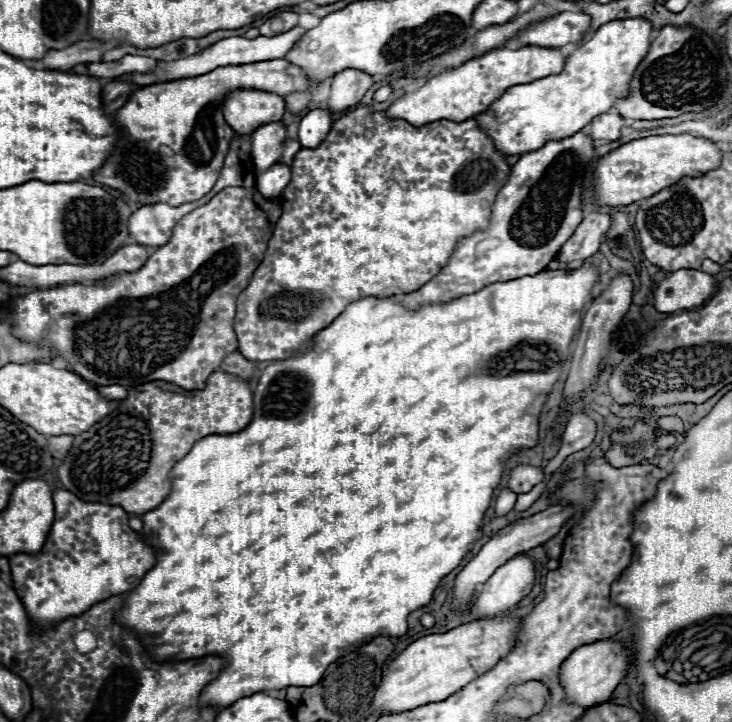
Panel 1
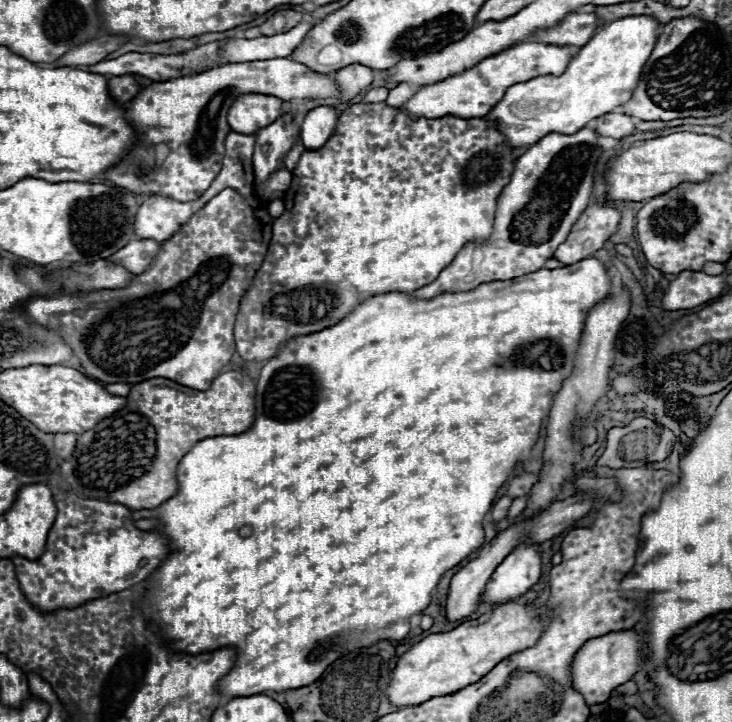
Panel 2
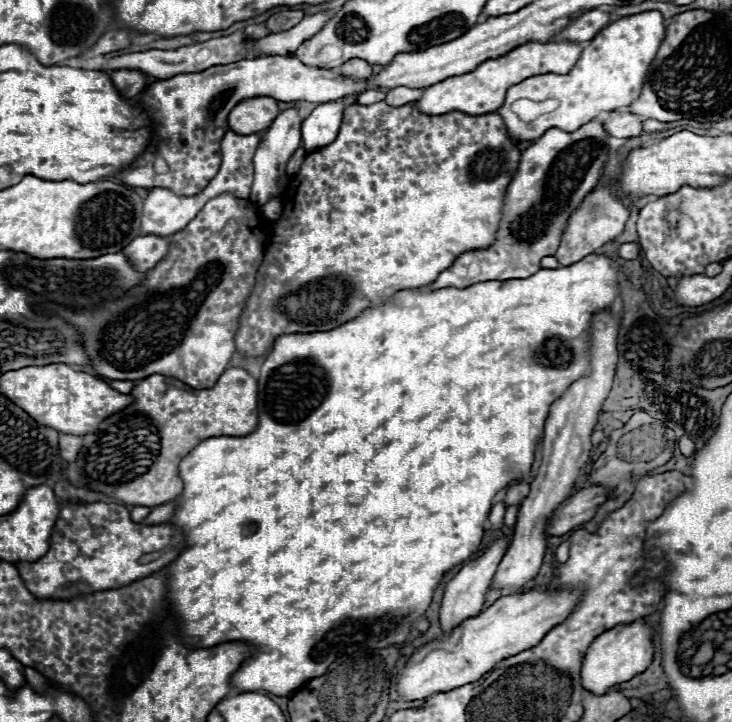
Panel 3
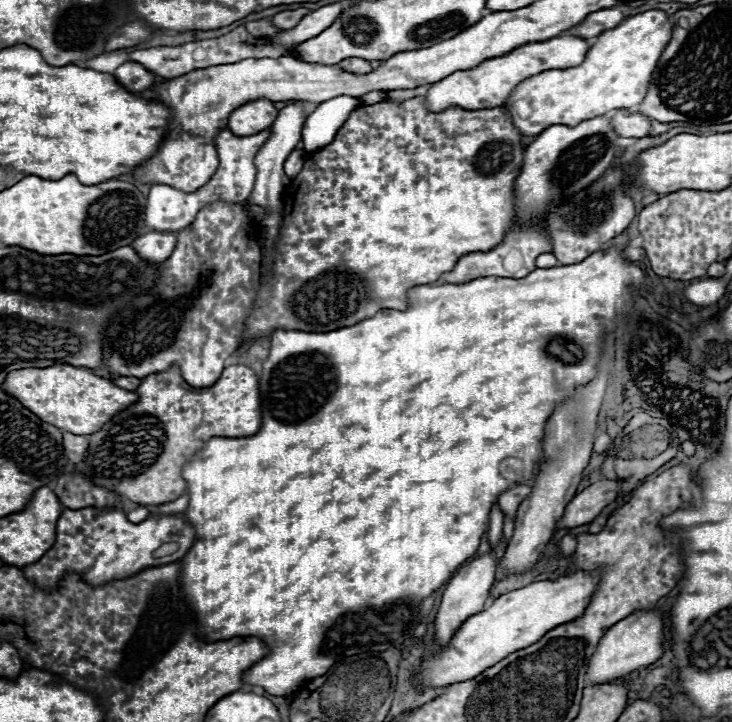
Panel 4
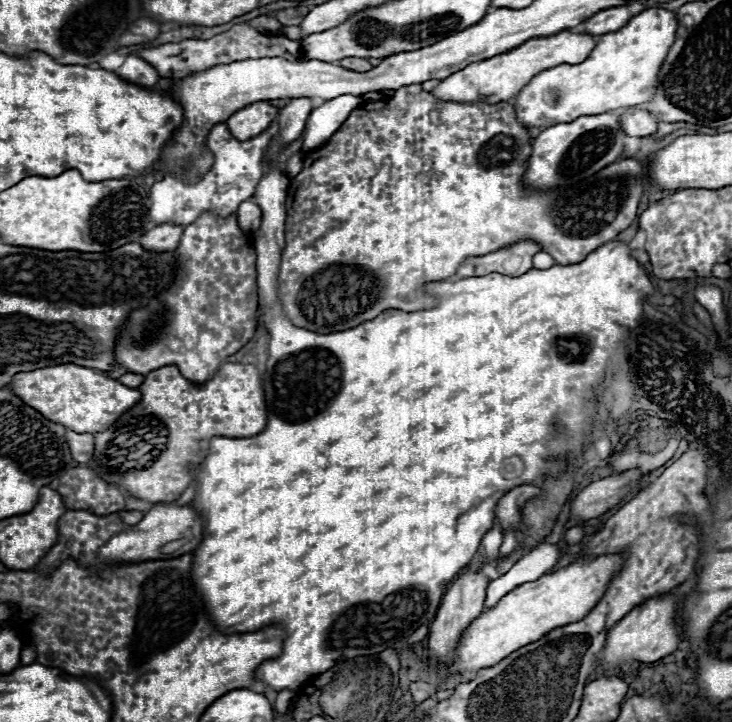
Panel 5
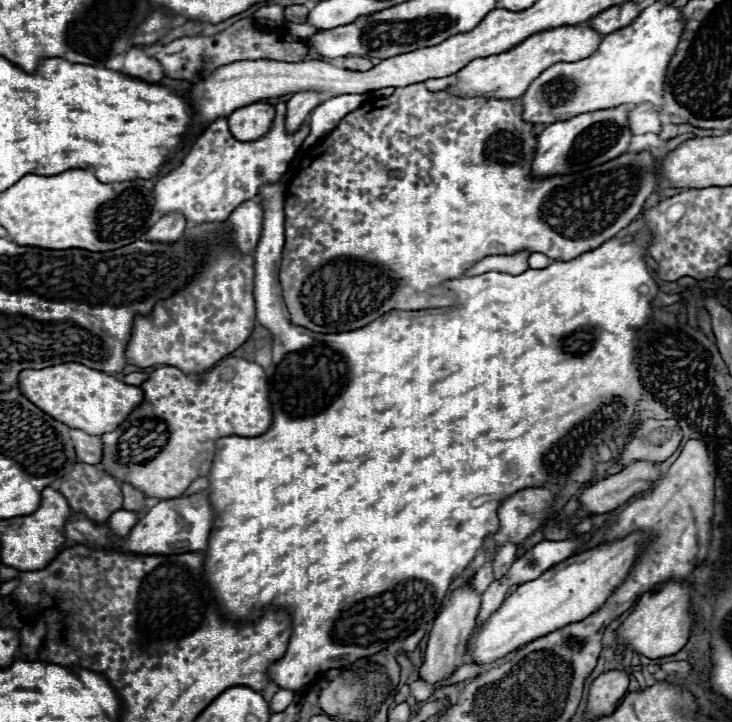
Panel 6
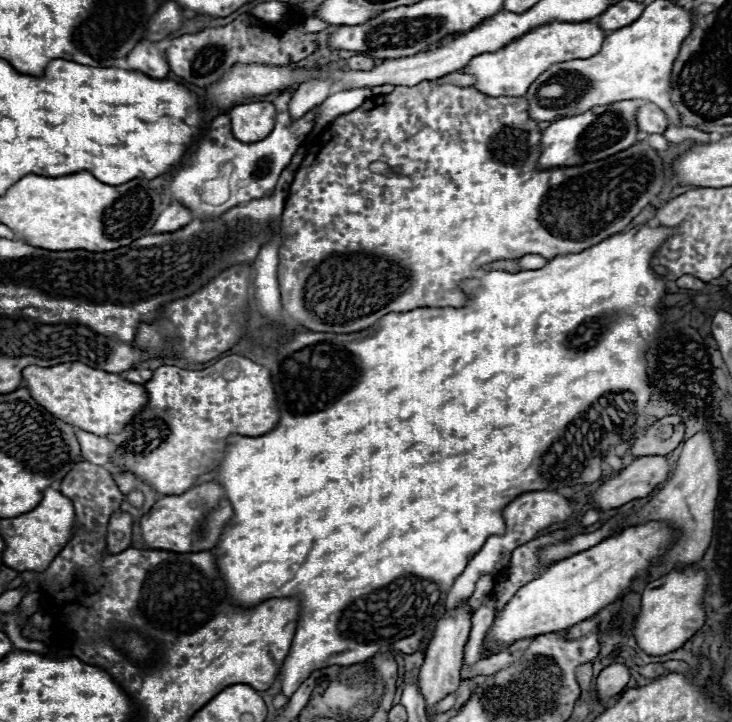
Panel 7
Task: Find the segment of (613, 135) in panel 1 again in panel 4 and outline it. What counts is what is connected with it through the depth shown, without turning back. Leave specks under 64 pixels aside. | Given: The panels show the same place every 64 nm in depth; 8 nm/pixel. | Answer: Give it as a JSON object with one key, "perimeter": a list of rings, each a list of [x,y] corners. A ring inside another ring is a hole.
{"perimeter":[[[618,110],[610,116],[610,124],[616,134],[624,138],[642,138],[650,132],[650,120],[646,116],[640,116],[640,112]]]}

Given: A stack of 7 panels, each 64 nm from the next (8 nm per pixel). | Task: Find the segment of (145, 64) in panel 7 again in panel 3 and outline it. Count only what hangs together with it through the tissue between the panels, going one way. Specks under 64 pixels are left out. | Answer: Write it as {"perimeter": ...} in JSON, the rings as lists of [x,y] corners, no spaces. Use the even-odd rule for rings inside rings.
{"perimeter":[[[120,70],[110,74],[114,88],[124,96],[124,98],[134,98],[140,94],[146,86],[146,76],[138,70]]]}

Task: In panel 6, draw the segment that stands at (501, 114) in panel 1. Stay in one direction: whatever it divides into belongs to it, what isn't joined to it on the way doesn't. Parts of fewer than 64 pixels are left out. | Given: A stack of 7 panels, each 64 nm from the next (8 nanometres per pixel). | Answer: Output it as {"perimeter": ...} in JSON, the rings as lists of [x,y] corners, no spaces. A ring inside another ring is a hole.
{"perimeter":[[[654,2],[642,10],[632,24],[606,34],[592,56],[580,62],[560,62],[546,68],[520,96],[524,106],[522,118],[530,124],[554,124],[556,120],[570,120],[584,112],[616,108],[622,104],[650,102],[660,106],[664,68],[676,50],[682,30],[684,20],[680,10],[666,2]]]}

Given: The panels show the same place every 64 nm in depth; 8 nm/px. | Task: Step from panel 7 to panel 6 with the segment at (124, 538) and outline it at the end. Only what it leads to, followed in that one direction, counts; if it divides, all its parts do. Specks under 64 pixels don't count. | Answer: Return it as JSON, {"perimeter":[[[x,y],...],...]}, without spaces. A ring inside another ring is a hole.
{"perimeter":[[[120,510],[120,512],[114,512],[110,516],[110,528],[112,528],[112,534],[116,536],[124,536],[130,532],[130,528],[138,522],[138,514],[136,512],[130,512],[130,510]]]}

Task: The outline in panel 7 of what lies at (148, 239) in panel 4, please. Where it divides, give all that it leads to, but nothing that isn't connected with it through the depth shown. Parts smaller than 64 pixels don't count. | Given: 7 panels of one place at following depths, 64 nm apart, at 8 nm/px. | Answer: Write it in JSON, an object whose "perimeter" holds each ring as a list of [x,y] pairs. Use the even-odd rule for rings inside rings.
{"perimeter":[[[170,204],[160,218],[156,220],[156,224],[152,226],[152,234],[172,234],[180,228],[184,228],[188,222],[192,220],[192,214],[188,212],[188,208],[180,206],[180,204]]]}

